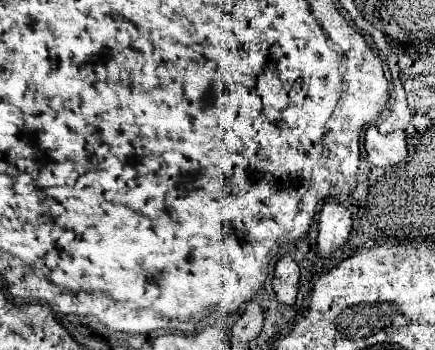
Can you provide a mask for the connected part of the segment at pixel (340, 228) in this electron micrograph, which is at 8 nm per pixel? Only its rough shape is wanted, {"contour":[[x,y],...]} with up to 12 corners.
{"contour":[[328,202],[318,220],[322,256],[340,248],[352,230],[352,212]]}

